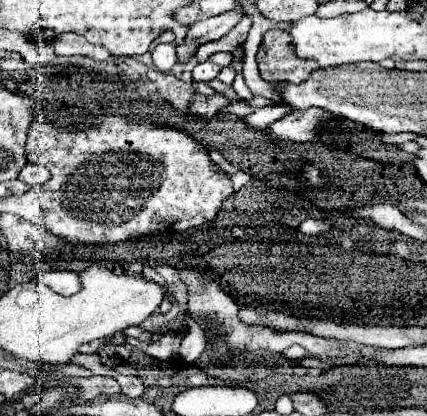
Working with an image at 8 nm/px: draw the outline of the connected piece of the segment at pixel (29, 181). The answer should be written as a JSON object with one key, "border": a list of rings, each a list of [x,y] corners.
{"border":[[[27,162],[25,168],[19,174],[19,180],[23,180],[27,186],[39,186],[49,180],[49,170],[45,166],[39,166],[35,162]]]}

